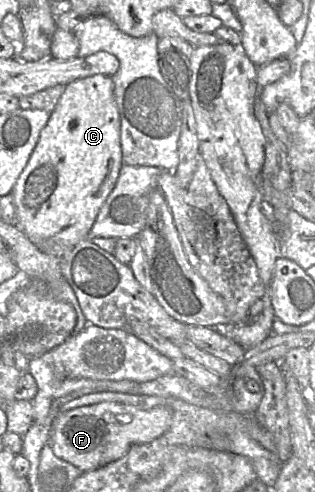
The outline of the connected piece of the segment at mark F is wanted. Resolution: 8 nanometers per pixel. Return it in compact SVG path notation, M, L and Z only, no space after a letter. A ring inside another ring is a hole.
M101 402L55 413L51 444L54 454L76 466L82 472L92 471L114 462L129 450L162 436L169 428L172 413L167 406L141 410L116 402Z

